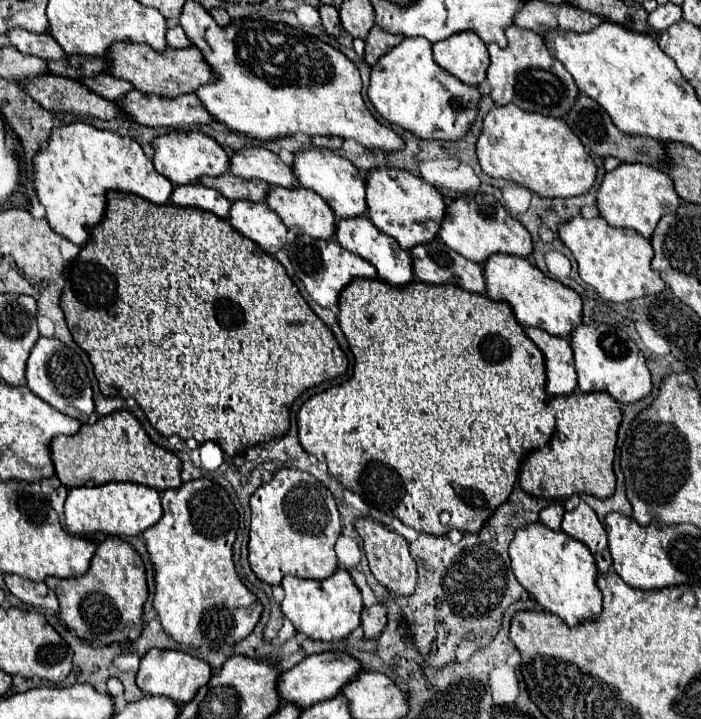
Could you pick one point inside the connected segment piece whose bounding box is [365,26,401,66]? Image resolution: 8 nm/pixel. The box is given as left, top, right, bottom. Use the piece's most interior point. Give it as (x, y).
(377, 43)

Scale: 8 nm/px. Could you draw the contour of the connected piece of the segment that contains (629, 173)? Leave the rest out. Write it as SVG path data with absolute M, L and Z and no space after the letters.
M619 164L615 170L605 172L603 182L597 190L597 208L601 218L615 228L633 228L643 234L647 240L655 230L661 216L677 210L681 198L677 196L671 178L663 174L659 168L651 168L649 164Z

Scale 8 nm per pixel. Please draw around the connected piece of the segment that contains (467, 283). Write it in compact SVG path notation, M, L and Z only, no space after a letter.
M441 240L411 248L415 278L427 284L459 284L467 292L485 292L483 266L463 258Z

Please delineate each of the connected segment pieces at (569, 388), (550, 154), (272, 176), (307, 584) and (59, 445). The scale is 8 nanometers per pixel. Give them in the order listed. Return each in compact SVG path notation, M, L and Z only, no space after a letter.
M525 326L523 330L545 356L545 392L549 396L563 396L573 392L577 386L577 374L573 368L573 352L569 340L561 336L551 336L539 328Z
M515 104L495 106L487 112L475 148L485 174L511 180L545 198L581 196L595 182L595 162L565 120L525 112Z
M245 146L231 154L231 172L245 180L259 178L271 186L293 188L297 184L291 166L283 164L279 156L263 146Z
M337 570L333 576L325 580L303 580L295 576L285 576L281 586L285 588L281 610L285 618L295 624L297 632L305 634L307 638L323 642L343 640L361 624L361 590L357 588L347 570Z
M127 410L103 416L95 424L83 424L73 436L57 436L51 442L51 458L61 484L67 488L137 482L163 492L181 486L181 460L173 452L157 446Z

